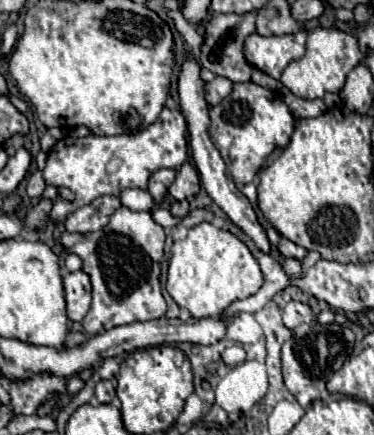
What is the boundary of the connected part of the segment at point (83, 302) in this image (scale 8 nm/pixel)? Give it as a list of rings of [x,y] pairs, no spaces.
[[[72,272],[64,278],[64,292],[68,304],[68,318],[80,322],[90,310],[90,278],[86,272]]]

